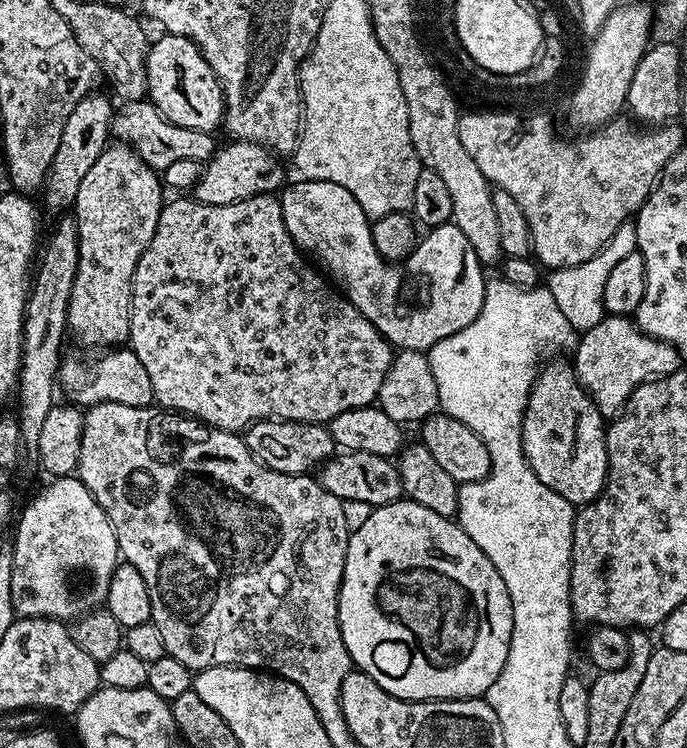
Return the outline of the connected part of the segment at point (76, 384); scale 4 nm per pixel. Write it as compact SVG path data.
M120 346L115 350L104 350L100 360L65 359L58 369L58 384L69 401L80 406L99 404L101 400L113 400L119 404L129 404L139 408L149 407L153 403L150 377L138 362L131 347Z

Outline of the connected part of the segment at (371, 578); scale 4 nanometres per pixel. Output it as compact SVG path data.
M401 498L392 504L373 508L370 518L367 518L358 529L350 532L344 559L344 573L340 583L338 622L342 630L342 642L350 654L353 665L370 678L374 678L378 686L382 686L382 690L403 700L480 698L487 693L494 678L498 678L508 657L512 637L512 603L510 594L506 594L506 582L502 582L502 574L498 574L494 562L490 562L486 554L482 554L480 547L461 530L455 519L434 514L434 510L426 510L426 506L418 506L413 500Z

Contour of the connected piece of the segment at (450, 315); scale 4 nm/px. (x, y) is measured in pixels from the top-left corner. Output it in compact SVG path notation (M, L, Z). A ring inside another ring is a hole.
M303 178L297 181L297 184L289 183L278 196L290 238L301 253L313 252L316 255L315 263L339 285L348 301L384 335L389 344L400 350L429 350L478 318L482 310L486 272L470 242L466 242L466 234L462 234L456 224L449 222L425 231L400 267L374 250L370 217L364 213L362 206L358 206L354 194L350 194L346 186Z

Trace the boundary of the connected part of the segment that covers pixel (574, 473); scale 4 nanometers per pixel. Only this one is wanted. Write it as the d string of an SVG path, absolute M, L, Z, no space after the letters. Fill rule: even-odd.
M552 358L539 369L529 394L528 405L525 406L524 420L520 424L522 430L522 446L528 464L538 474L538 478L550 490L562 494L566 502L574 506L591 504L597 500L608 481L608 437L606 420L596 403L588 393L580 387L580 379L576 376L575 367L564 360Z

